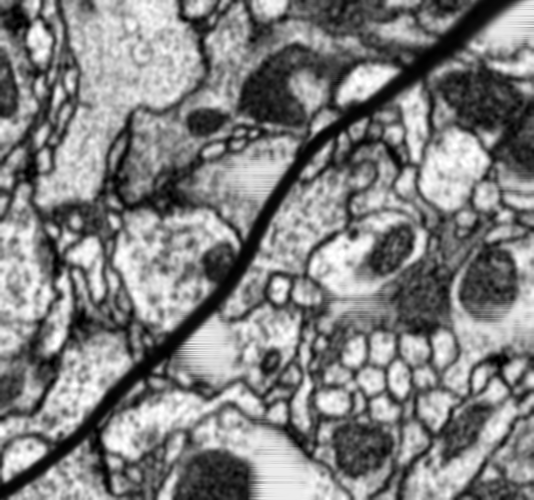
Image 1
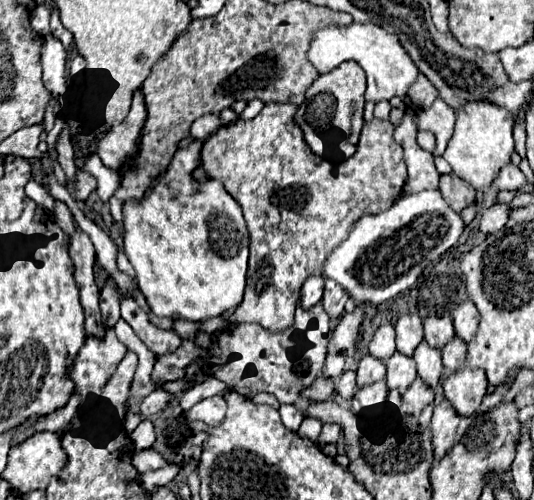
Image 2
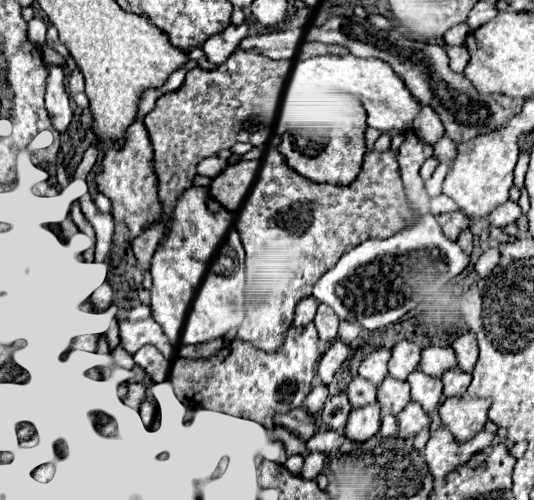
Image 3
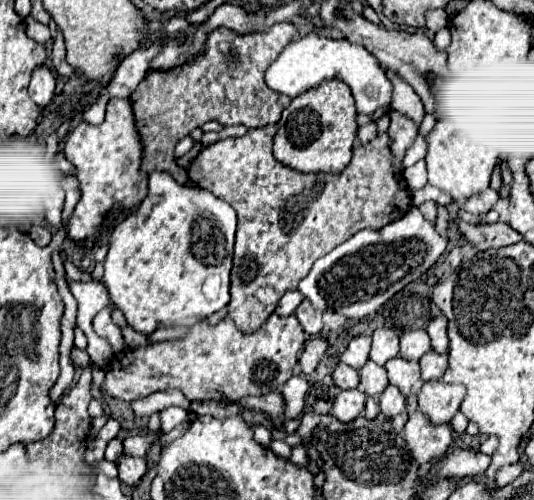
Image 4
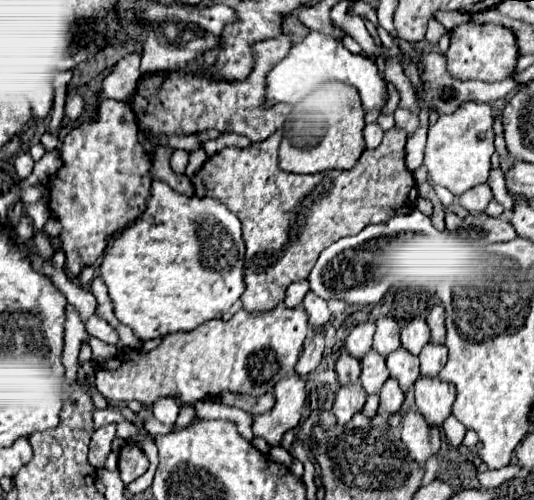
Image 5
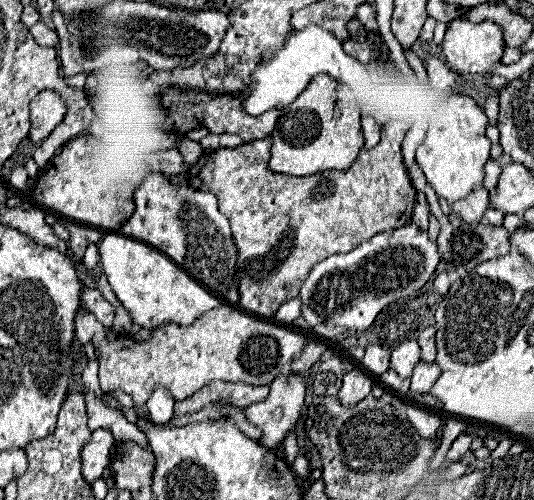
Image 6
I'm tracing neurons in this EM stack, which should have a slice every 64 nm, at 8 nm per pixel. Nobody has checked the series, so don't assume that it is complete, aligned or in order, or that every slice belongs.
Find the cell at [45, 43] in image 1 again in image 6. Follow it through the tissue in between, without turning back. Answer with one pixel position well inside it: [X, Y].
[48, 112]

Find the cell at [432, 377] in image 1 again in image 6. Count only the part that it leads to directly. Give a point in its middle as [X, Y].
[425, 376]

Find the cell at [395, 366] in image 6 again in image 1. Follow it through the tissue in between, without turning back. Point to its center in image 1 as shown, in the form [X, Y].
[415, 349]

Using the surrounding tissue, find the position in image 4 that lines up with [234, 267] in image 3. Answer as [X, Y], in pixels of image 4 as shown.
[220, 255]

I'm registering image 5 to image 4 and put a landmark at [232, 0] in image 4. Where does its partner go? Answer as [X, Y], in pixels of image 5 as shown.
[236, 0]

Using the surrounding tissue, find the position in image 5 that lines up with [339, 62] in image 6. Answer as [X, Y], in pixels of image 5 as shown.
[345, 64]

